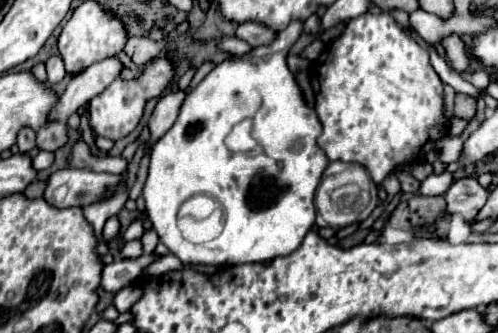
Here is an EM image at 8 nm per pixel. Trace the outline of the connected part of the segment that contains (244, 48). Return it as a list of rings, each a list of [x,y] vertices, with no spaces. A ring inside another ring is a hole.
[[[222,37],[222,39],[218,39],[216,45],[218,45],[220,51],[226,51],[230,55],[244,55],[244,53],[248,53],[252,49],[248,43],[240,41],[236,37]]]

